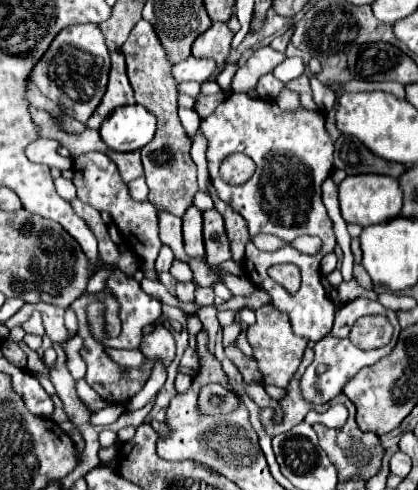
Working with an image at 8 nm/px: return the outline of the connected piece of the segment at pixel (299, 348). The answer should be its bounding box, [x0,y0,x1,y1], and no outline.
[247,305,307,387]

